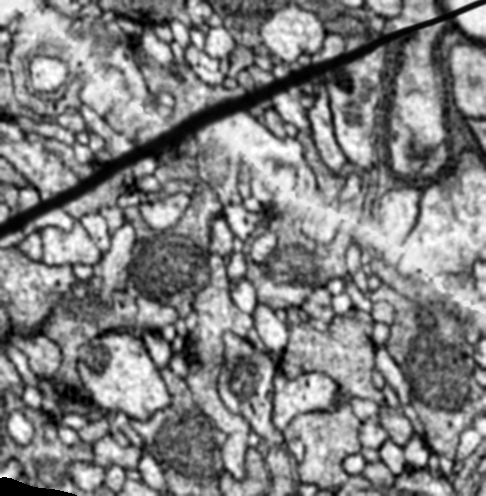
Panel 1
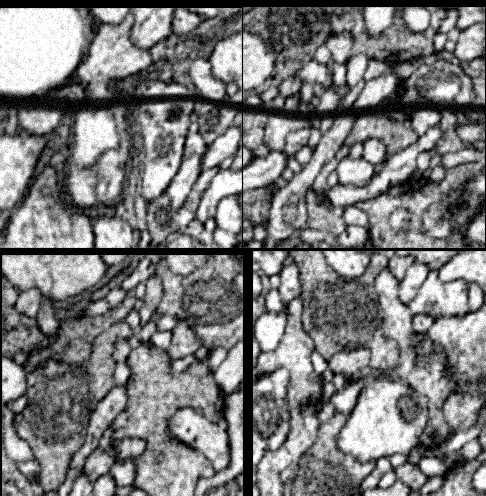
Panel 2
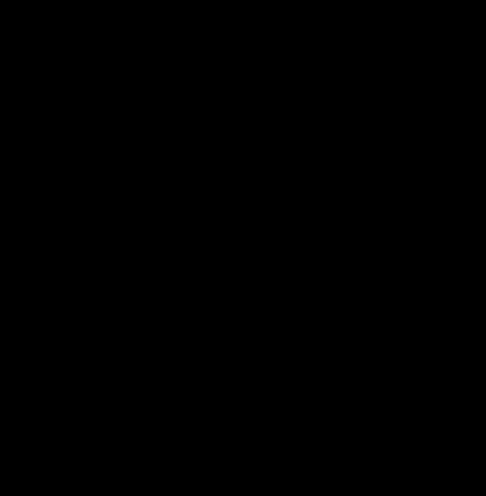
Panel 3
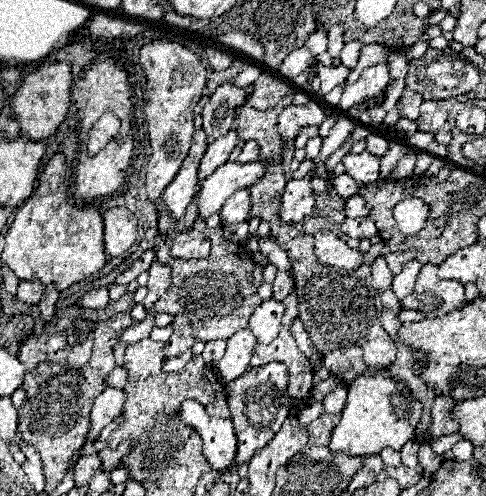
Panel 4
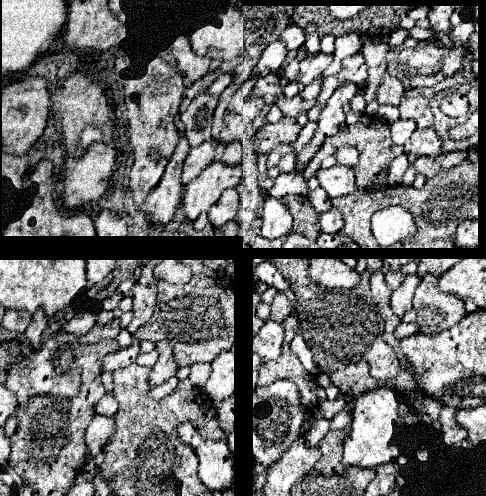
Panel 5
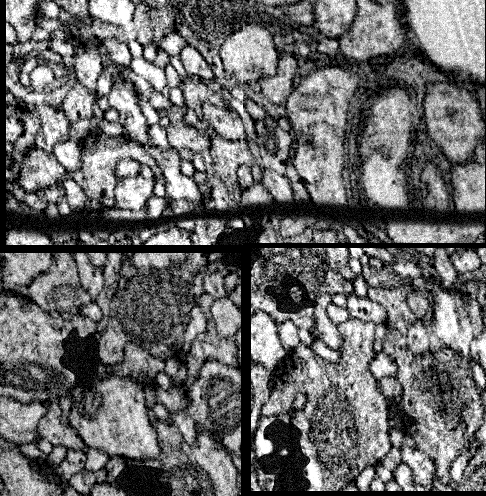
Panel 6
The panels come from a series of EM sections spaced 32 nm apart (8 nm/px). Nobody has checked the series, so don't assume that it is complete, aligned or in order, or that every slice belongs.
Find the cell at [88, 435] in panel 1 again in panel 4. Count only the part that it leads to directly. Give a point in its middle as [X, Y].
[406, 477]

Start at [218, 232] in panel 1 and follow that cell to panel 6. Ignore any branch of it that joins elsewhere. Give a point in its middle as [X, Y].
[212, 282]

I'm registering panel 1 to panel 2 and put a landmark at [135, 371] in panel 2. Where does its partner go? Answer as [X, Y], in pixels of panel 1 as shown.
[368, 335]

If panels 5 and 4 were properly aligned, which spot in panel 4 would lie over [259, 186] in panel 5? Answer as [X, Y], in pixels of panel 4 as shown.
[284, 168]

